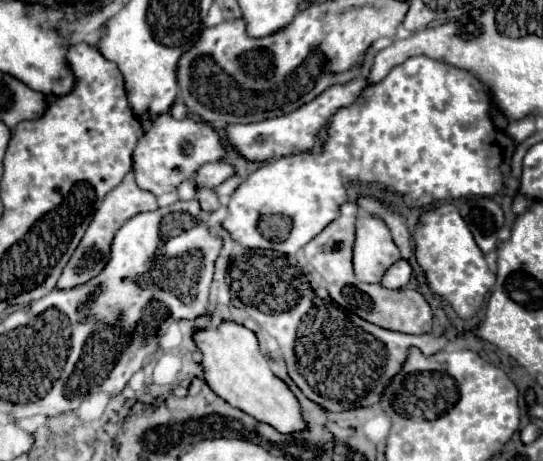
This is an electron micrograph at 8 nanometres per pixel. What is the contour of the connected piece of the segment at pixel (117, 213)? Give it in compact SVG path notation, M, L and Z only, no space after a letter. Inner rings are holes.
M128 174L112 192L106 194L104 202L100 204L100 208L96 210L94 214L94 220L90 222L80 246L76 248L76 252L72 254L70 262L66 264L56 288L74 288L74 286L80 286L80 284L86 284L90 278L94 278L108 262L110 258L110 242L116 234L116 230L132 216L136 216L138 212L148 212L148 210L156 210L158 204L156 204L156 196L150 194L150 192L144 192L136 186L134 182L134 176Z

